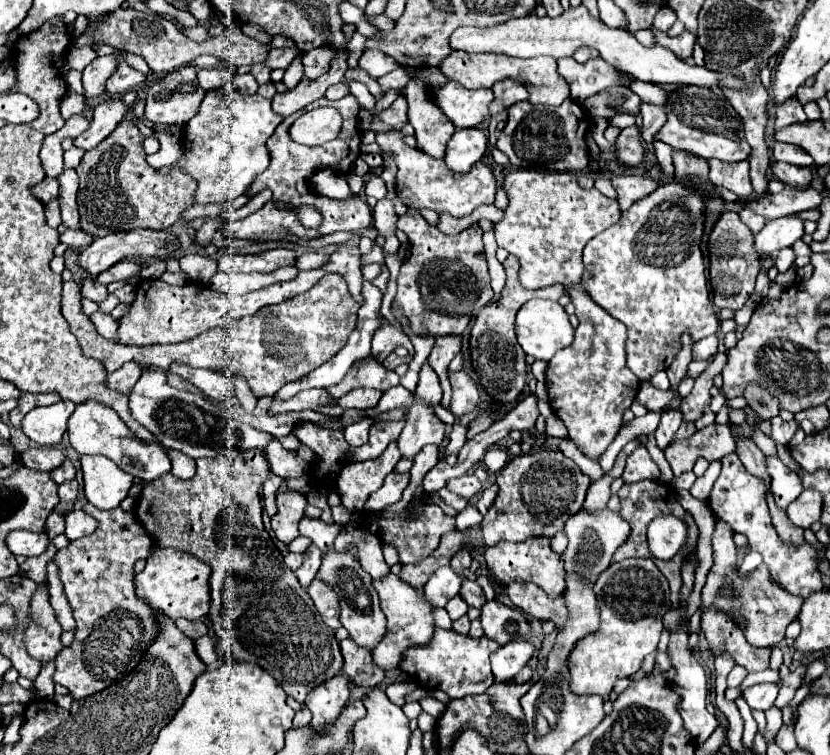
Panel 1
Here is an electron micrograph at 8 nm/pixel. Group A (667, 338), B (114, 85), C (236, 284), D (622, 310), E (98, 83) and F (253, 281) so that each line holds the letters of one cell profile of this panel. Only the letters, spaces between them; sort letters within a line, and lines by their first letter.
A D
B
C F
E

